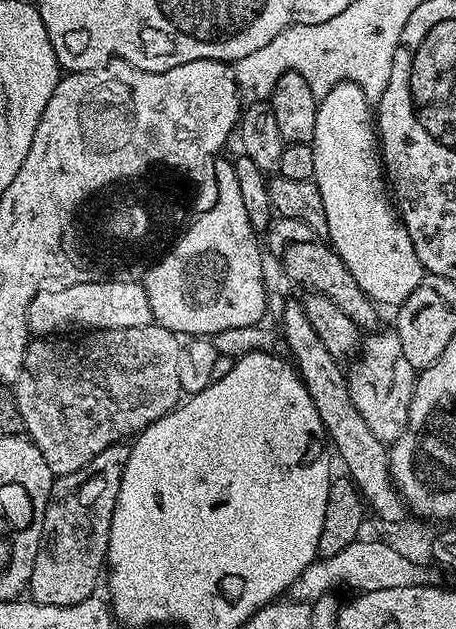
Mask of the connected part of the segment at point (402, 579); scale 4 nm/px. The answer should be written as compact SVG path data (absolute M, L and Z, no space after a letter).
M360 539L349 543L345 551L337 551L332 557L319 557L312 561L305 572L295 580L293 597L296 601L314 603L321 597L334 594L334 589L355 589L359 593L385 591L393 587L413 587L414 585L429 585L436 579L431 569L418 565L418 560L393 551L382 539L366 541Z

